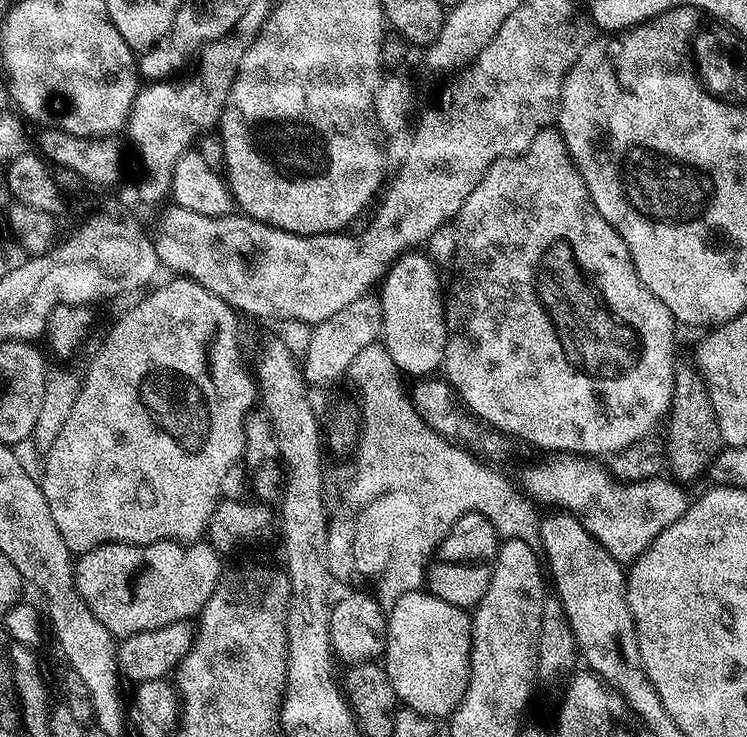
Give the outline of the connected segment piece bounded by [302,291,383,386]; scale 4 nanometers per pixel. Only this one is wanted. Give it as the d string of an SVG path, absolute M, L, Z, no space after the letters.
M371 291L354 298L354 302L347 304L343 310L330 314L322 322L311 325L308 336L308 349L302 355L302 367L304 378L309 385L316 386L326 380L332 380L351 369L354 357L365 346L377 343L381 339L383 330L383 310L380 305L379 295Z

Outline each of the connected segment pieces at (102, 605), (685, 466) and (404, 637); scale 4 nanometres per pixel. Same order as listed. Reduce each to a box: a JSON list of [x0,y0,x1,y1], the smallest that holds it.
[[74,540,222,638],[666,367,724,481],[382,590,472,718]]

